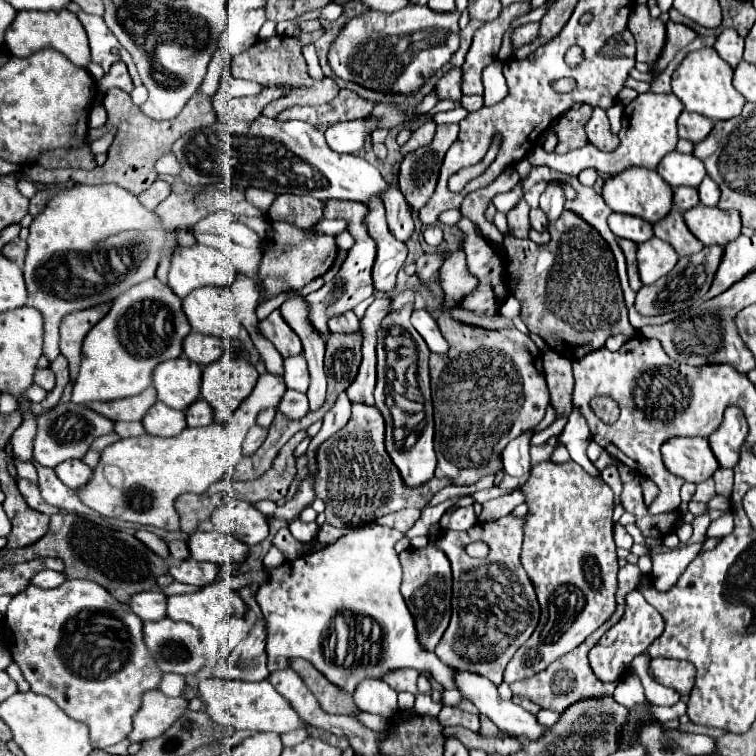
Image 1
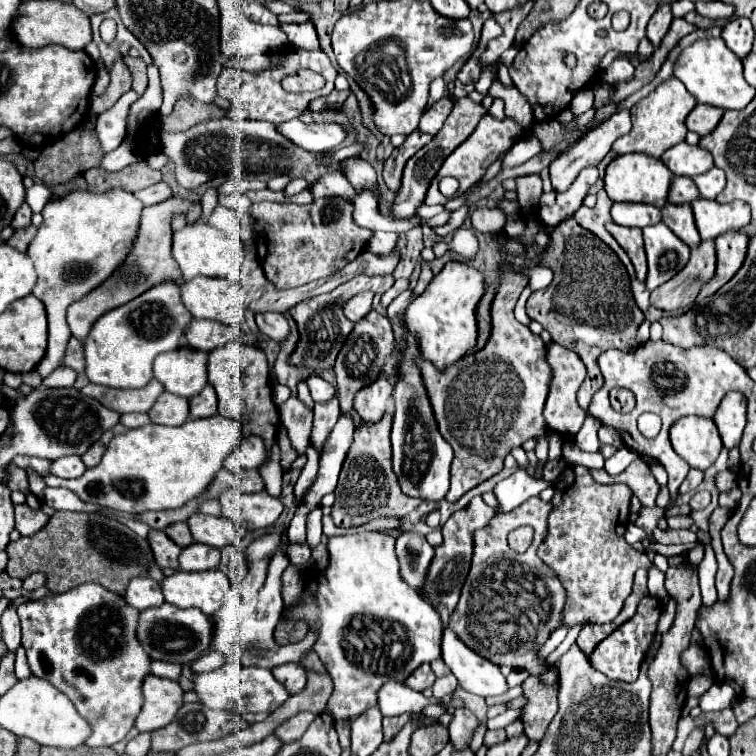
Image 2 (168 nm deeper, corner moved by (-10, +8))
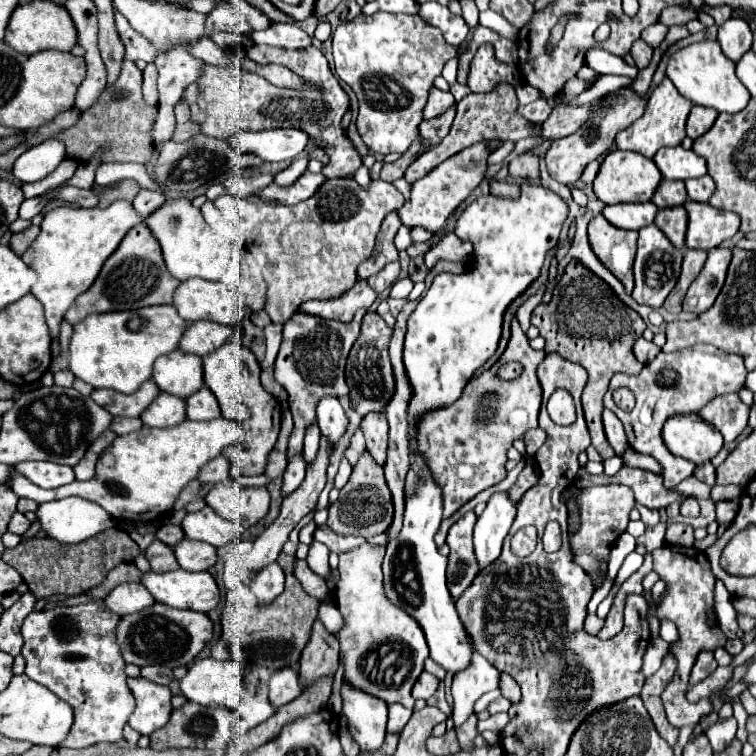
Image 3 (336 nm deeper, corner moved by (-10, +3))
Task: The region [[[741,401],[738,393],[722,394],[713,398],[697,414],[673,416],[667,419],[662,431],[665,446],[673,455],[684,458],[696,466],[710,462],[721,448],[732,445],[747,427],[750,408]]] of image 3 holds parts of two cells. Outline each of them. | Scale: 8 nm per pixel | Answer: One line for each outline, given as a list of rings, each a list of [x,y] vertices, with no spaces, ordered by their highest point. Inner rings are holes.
[[[738,393],[722,394],[713,398],[698,413],[719,431],[726,445],[732,445],[748,425],[750,408],[741,401]]]
[[[699,414],[673,416],[663,425],[663,441],[673,455],[702,466],[726,446],[723,436]]]

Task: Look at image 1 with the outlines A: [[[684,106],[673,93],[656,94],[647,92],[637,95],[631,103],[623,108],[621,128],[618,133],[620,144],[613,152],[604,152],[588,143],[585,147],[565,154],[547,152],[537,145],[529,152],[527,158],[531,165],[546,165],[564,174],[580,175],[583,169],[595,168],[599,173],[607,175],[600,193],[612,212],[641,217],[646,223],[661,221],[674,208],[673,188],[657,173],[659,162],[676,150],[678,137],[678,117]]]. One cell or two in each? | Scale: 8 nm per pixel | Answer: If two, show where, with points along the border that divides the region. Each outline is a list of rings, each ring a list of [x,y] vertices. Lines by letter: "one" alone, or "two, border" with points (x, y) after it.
A: two, border (655, 170), (641, 166), (629, 166), (619, 173), (607, 176)

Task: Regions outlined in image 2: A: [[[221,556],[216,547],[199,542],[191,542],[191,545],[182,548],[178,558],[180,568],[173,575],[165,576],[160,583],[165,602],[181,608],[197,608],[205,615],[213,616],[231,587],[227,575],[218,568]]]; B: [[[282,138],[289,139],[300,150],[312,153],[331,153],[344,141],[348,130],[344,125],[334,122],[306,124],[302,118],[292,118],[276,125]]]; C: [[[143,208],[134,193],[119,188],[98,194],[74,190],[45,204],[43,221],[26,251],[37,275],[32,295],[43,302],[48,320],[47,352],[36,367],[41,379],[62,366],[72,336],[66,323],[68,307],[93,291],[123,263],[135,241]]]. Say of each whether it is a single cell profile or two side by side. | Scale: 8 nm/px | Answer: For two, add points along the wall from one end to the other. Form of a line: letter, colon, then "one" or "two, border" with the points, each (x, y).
A: two, border (180, 568), (188, 571), (218, 568)
B: one
C: one

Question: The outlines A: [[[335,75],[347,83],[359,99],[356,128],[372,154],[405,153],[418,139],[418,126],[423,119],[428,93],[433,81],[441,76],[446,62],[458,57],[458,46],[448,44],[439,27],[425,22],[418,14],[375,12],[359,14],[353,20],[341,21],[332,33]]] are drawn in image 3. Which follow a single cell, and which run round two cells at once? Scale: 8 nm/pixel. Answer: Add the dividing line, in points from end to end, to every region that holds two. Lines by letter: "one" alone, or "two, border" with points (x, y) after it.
A: one

